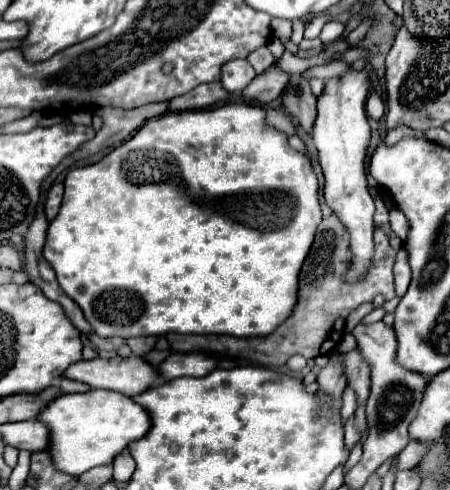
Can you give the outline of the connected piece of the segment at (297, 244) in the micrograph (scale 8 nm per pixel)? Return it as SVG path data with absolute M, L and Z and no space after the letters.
M231 102L207 110L187 110L187 112L167 112L159 120L147 120L145 126L125 144L117 146L103 160L91 166L73 168L65 176L65 194L59 214L49 224L47 242L43 248L45 260L57 274L57 280L65 294L73 298L87 322L99 336L157 336L167 332L179 334L231 334L235 338L269 336L291 312L293 302L297 302L297 274L301 274L301 262L305 262L315 230L321 224L321 210L317 200L317 176L313 172L311 160L289 148L287 136L269 128L265 124L265 110L259 106Z

